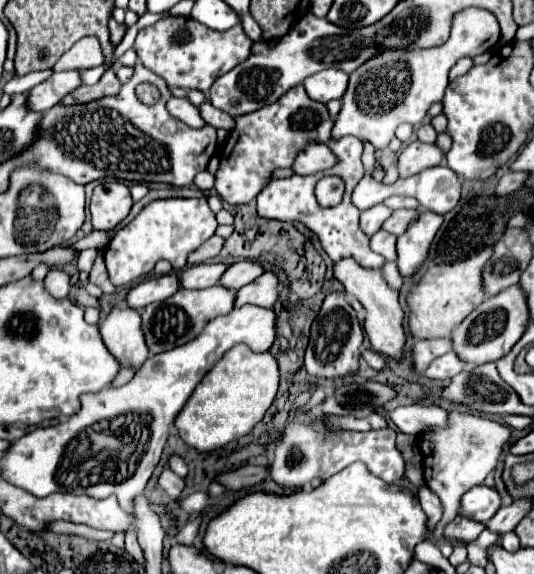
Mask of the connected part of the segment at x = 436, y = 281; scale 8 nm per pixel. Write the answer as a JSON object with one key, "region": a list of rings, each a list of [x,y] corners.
{"region":[[[486,248],[478,252],[476,256],[456,262],[456,264],[440,264],[428,268],[428,272],[422,276],[418,286],[408,296],[410,306],[410,332],[414,338],[448,338],[452,330],[486,300],[484,280],[482,272],[492,258],[494,248]]]}

